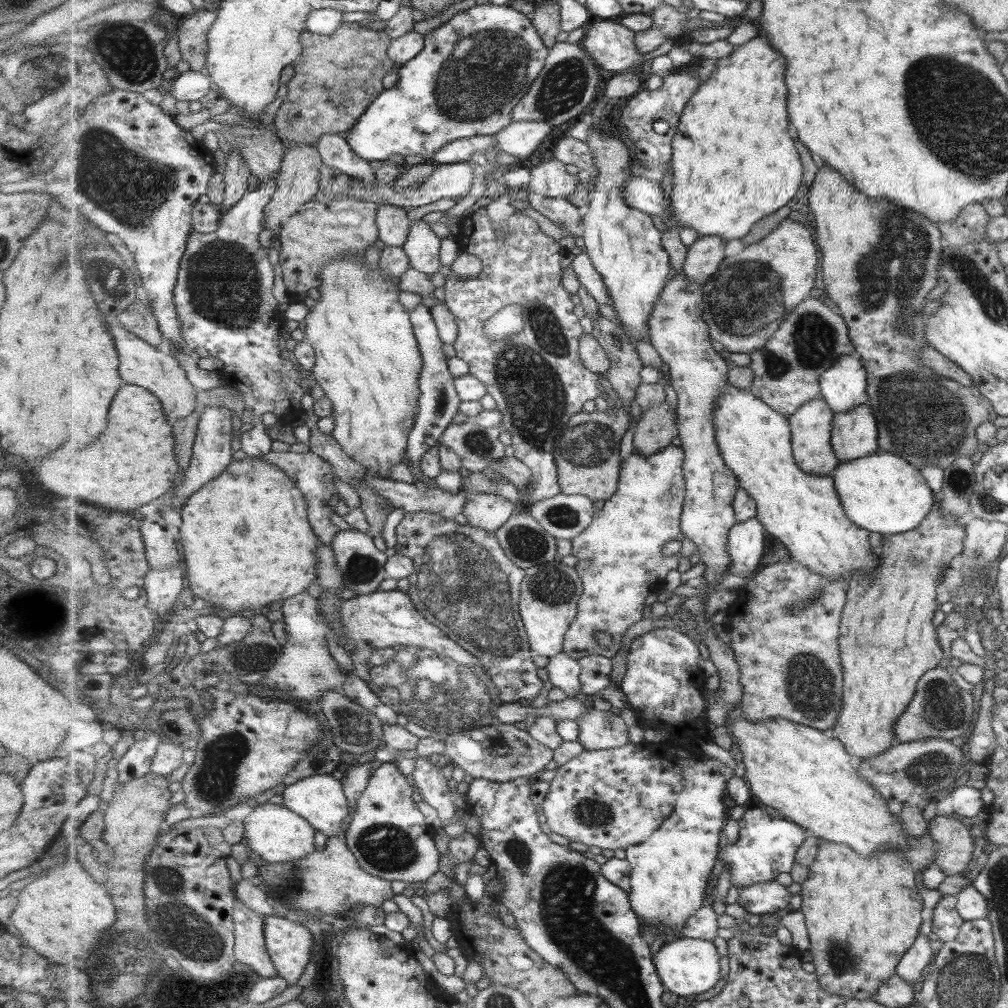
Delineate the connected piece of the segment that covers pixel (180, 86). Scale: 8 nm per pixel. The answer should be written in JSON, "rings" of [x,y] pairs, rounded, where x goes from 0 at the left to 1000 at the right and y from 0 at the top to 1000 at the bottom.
{"rings":[[[186,70],[171,79],[170,95],[178,101],[195,101],[209,91],[210,77],[204,70]]]}

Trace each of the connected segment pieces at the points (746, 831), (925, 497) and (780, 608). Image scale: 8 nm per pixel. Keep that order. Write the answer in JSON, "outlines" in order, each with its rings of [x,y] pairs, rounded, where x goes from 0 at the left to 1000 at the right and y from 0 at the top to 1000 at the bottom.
{"outlines":[[[[756,800],[742,801],[734,813],[734,818],[735,825],[731,835],[722,837],[714,843],[714,852],[724,861],[727,879],[733,883],[744,881],[750,877],[772,873],[774,867],[786,865],[793,841],[803,828],[800,822],[775,810],[764,809]]],[[[871,446],[864,452],[836,458],[826,474],[840,512],[850,522],[875,533],[908,526],[926,502],[924,485],[912,466],[882,448]]],[[[784,555],[782,558],[775,558],[759,562],[753,569],[741,576],[739,581],[734,585],[733,593],[730,598],[725,600],[721,605],[722,617],[718,621],[719,626],[725,633],[724,642],[730,647],[732,658],[734,659],[738,681],[737,695],[734,701],[735,708],[745,716],[759,716],[764,712],[777,711],[785,716],[799,720],[809,721],[811,724],[825,723],[831,715],[836,700],[838,700],[837,690],[837,665],[835,660],[835,647],[833,646],[832,635],[834,633],[834,616],[837,609],[837,603],[841,597],[840,584],[842,574],[834,576],[824,576],[818,574],[816,570],[807,568],[805,563]]]]}

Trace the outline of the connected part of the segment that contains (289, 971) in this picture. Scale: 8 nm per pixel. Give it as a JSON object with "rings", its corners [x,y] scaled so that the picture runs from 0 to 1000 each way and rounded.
{"rings":[[[267,908],[262,910],[262,926],[276,968],[295,977],[312,946],[312,925],[292,911]]]}

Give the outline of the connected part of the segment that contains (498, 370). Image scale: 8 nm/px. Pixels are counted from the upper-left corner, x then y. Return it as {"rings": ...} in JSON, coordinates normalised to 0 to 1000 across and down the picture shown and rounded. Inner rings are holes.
{"rings":[[[477,205],[466,214],[462,214],[456,218],[455,221],[457,232],[455,234],[454,240],[457,240],[461,244],[463,251],[470,252],[477,256],[478,261],[480,262],[479,270],[473,276],[459,276],[451,270],[447,270],[440,284],[441,288],[441,298],[442,303],[447,307],[447,310],[451,313],[454,324],[455,324],[455,333],[453,339],[450,341],[450,344],[453,348],[453,354],[457,355],[459,358],[464,360],[465,371],[471,373],[474,377],[477,377],[479,381],[483,384],[484,391],[487,392],[492,398],[493,405],[499,410],[500,421],[499,424],[507,431],[508,444],[510,445],[510,452],[519,457],[519,460],[522,460],[528,468],[528,473],[526,476],[526,481],[524,482],[524,488],[521,488],[521,503],[525,503],[527,496],[529,499],[533,499],[537,496],[543,494],[549,494],[554,490],[558,489],[558,484],[554,477],[554,462],[552,459],[552,454],[550,453],[550,446],[553,443],[553,437],[559,427],[562,426],[562,423],[564,421],[564,418],[571,411],[576,410],[580,399],[584,397],[592,397],[592,395],[597,395],[598,389],[596,389],[596,373],[599,370],[590,370],[589,368],[584,367],[581,364],[581,361],[578,359],[577,352],[575,351],[575,339],[577,337],[578,323],[574,319],[574,313],[568,312],[570,310],[570,300],[566,298],[566,292],[557,282],[557,276],[559,276],[559,266],[557,266],[557,258],[559,258],[560,249],[555,243],[555,239],[551,239],[545,234],[539,232],[539,228],[535,226],[535,222],[525,216],[517,209],[513,209],[503,220],[503,234],[495,235],[491,225],[489,225],[489,220],[487,220],[486,214],[484,213],[483,205]],[[506,300],[512,300],[517,304],[520,304],[520,314],[522,317],[522,322],[520,327],[506,333],[499,337],[485,337],[480,332],[480,321],[487,315],[492,310],[495,310],[498,306],[501,306],[501,303]]]}

